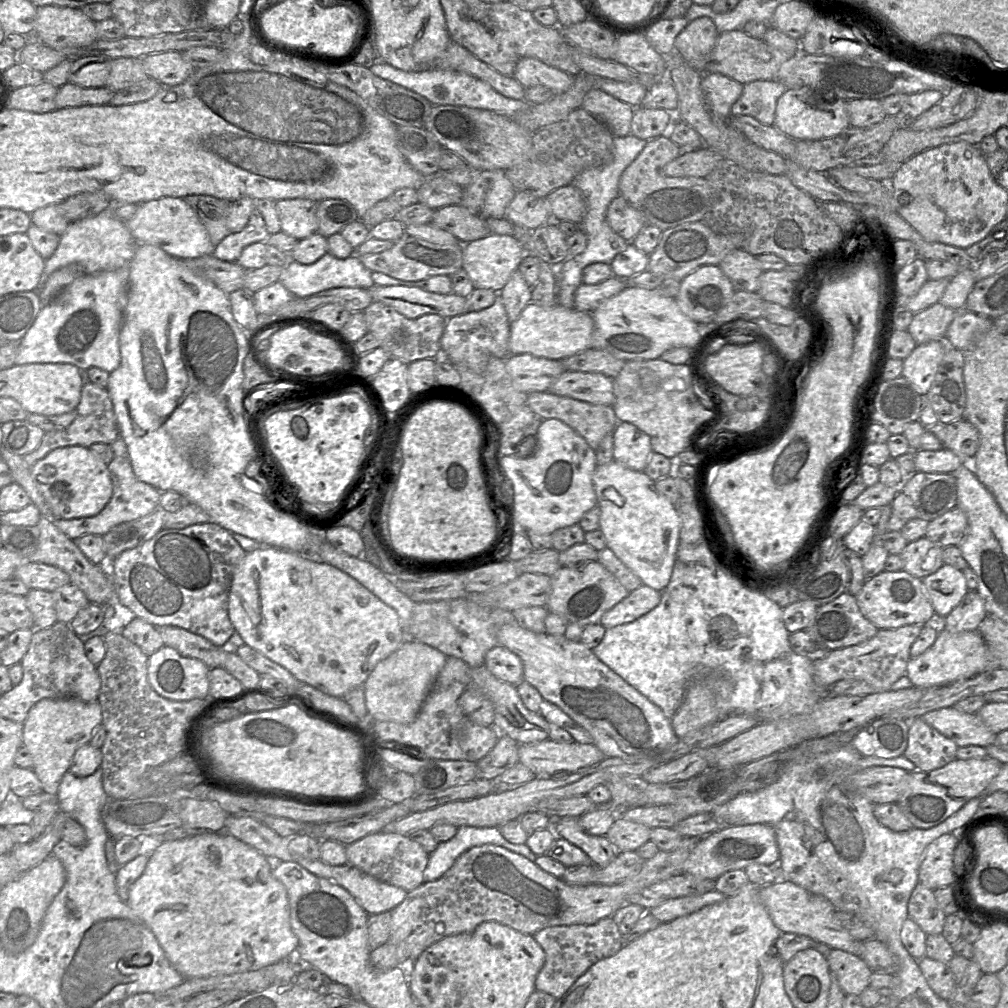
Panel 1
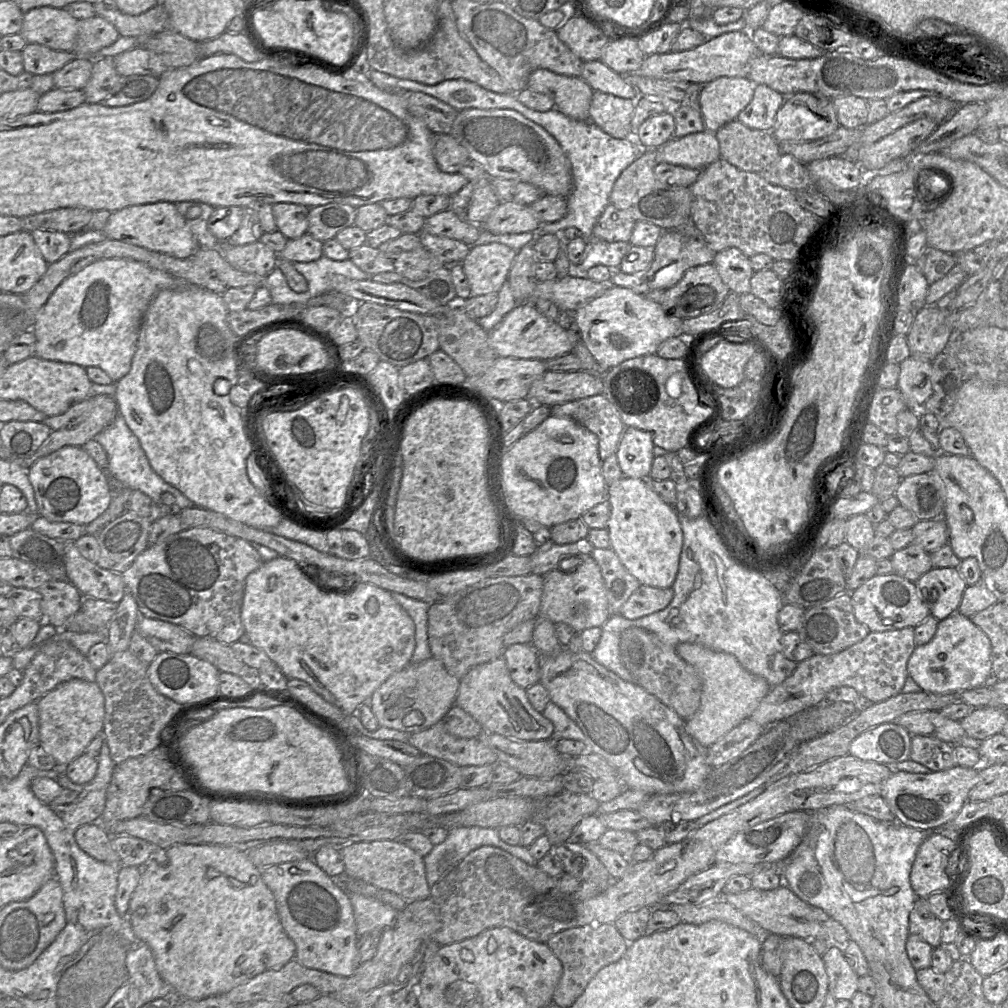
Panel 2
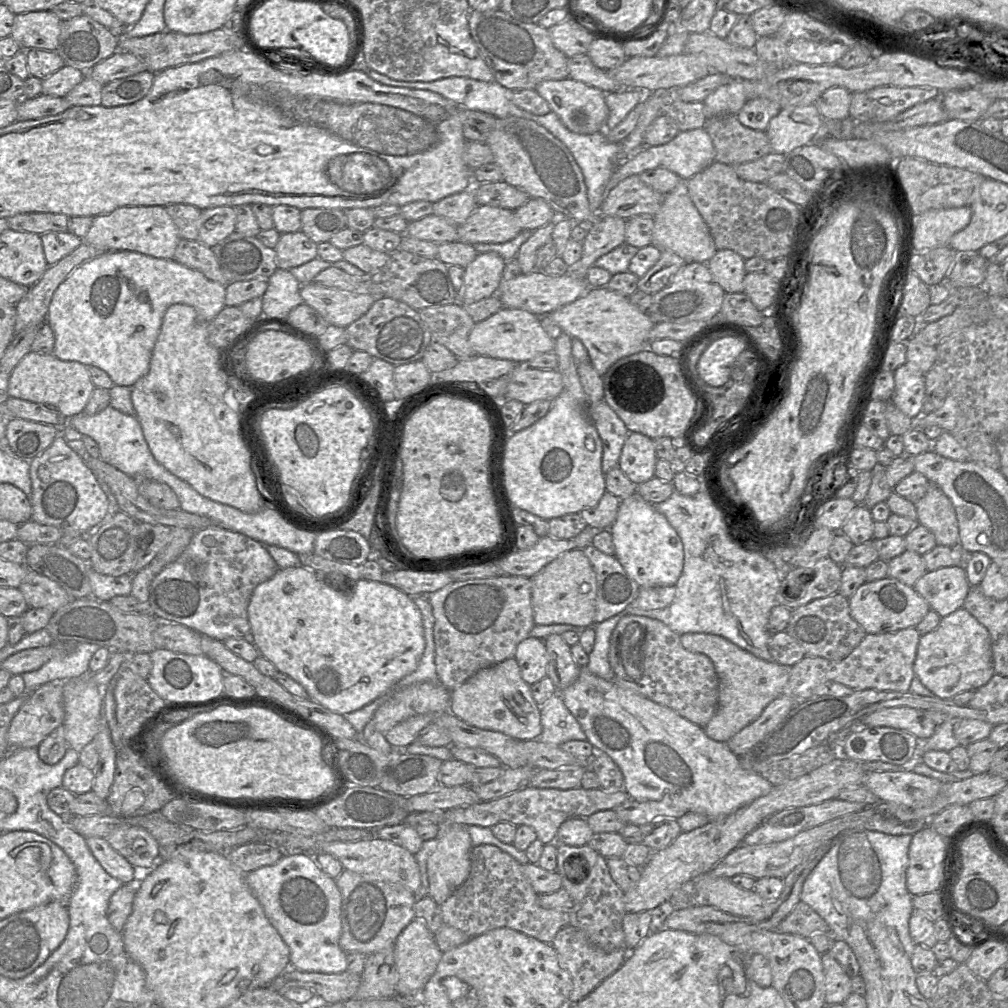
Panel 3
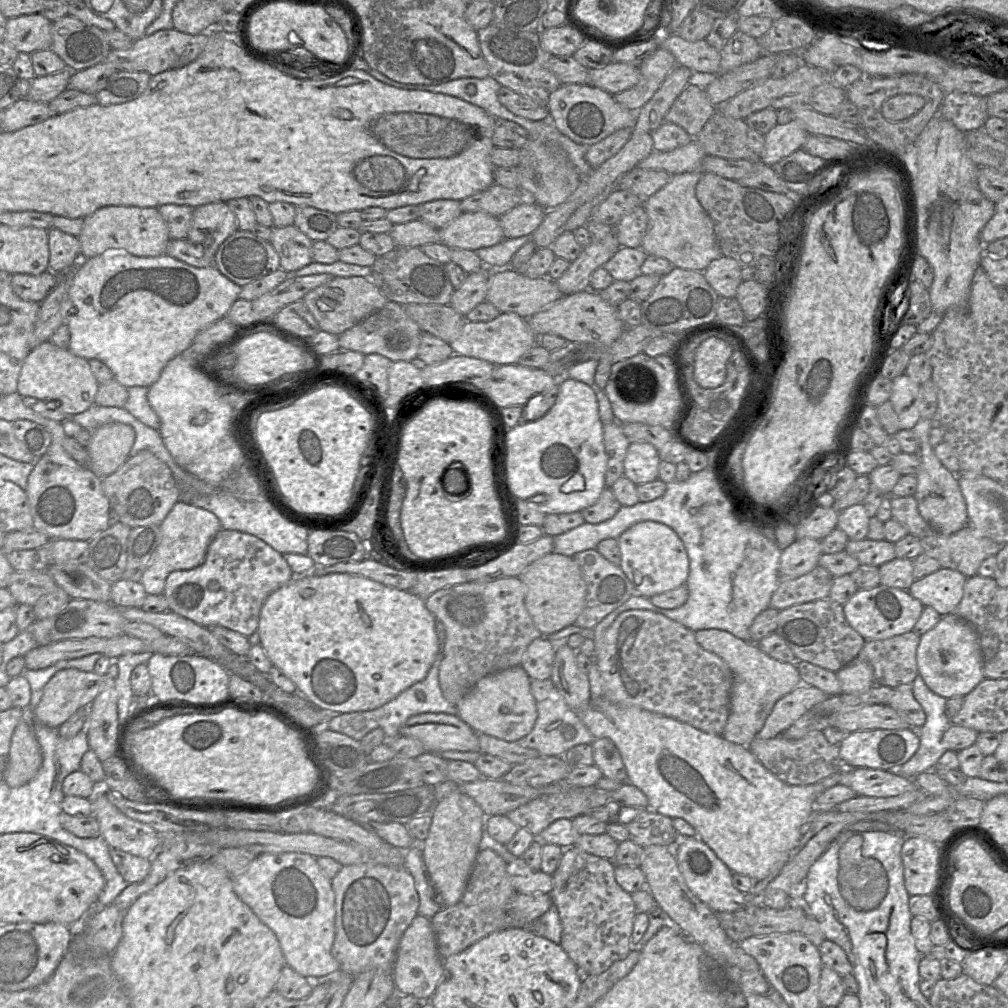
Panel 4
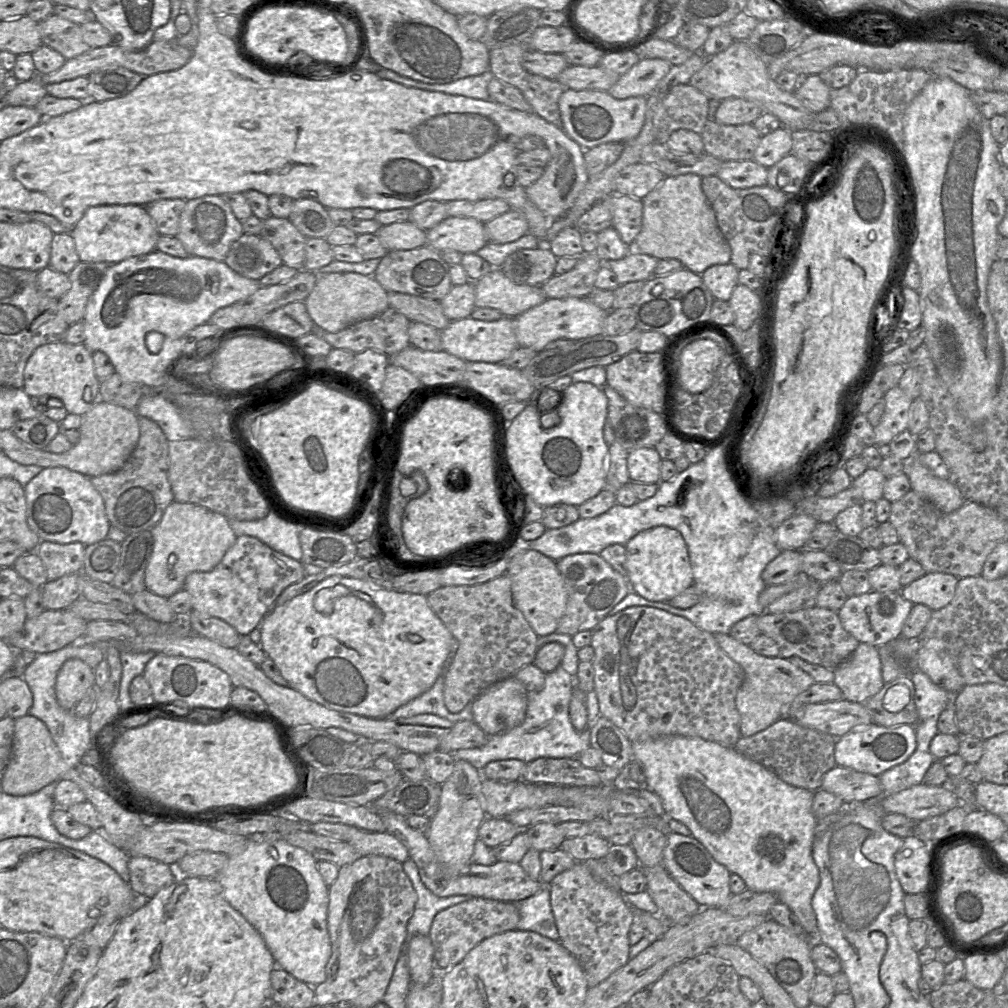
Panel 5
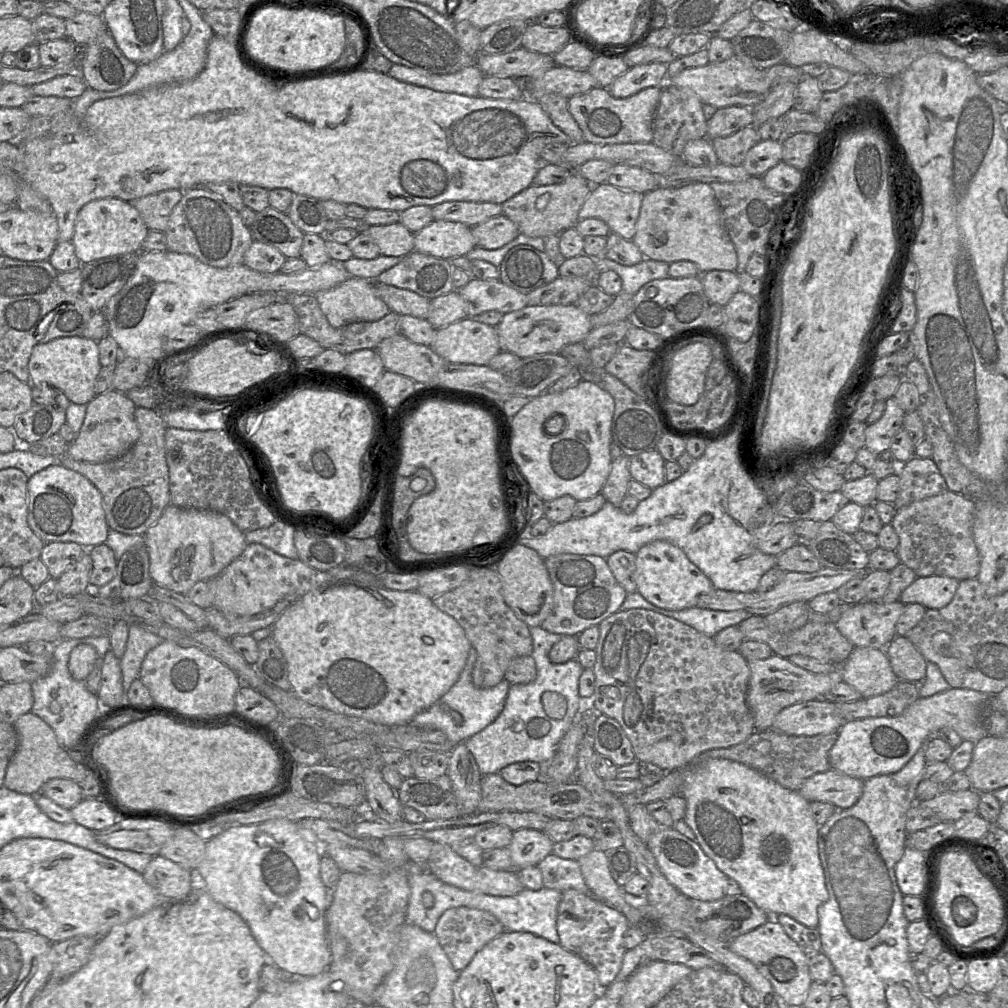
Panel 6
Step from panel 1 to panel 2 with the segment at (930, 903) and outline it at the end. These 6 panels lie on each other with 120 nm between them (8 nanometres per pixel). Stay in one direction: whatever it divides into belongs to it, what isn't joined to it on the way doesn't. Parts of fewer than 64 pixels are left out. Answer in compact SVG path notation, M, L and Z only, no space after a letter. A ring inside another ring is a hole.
M918 897L909 915L910 934L919 935L932 947L941 945L942 922L932 911L927 898Z

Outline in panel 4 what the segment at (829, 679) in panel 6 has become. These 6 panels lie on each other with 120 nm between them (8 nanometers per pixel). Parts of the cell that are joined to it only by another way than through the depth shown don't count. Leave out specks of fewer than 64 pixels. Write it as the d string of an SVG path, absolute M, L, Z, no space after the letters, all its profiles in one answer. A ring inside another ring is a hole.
M699 630L695 632L695 638L704 650L723 659L733 674L729 717L722 737L748 747L762 729L775 703L802 684L797 665L780 662L762 652L756 643L743 641L724 630Z

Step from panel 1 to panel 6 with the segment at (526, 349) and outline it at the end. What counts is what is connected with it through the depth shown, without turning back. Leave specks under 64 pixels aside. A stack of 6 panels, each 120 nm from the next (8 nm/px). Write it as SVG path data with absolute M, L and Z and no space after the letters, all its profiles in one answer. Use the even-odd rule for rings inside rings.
M465 317L436 329L431 349L445 362L488 365L502 349L496 327Z

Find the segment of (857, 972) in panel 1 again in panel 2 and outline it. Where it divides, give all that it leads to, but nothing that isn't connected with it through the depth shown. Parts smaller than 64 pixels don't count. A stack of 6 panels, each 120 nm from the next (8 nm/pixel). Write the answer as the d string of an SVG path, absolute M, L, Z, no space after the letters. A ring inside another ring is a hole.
M830 945L822 956L829 979L829 993L838 1000L851 1000L858 991L859 976L847 962L837 945Z

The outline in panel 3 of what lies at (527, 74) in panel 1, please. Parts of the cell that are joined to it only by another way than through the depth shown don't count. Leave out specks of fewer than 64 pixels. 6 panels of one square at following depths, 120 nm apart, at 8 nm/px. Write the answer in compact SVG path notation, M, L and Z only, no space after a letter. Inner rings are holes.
M567 77L562 80L545 80L540 82L535 91L544 98L550 108L572 132L593 134L605 130L609 110L605 102L606 93L581 81Z

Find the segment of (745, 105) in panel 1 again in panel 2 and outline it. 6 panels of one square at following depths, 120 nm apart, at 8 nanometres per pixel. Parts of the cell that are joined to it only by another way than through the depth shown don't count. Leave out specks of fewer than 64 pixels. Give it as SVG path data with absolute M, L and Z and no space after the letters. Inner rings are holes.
M756 84L751 102L737 116L745 126L772 131L776 114L787 97L764 84Z

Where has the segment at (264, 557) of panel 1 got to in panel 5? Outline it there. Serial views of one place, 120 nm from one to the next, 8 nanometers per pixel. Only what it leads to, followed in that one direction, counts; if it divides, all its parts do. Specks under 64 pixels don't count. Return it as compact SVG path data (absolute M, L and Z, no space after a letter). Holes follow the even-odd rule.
M333 575L325 578L324 580L319 582L315 587L313 587L311 590L294 597L293 599L291 599L290 601L288 601L287 603L281 606L273 606L270 612L262 620L260 624L260 631L261 631L261 641L260 641L261 648L265 652L266 656L270 657L275 662L282 676L289 682L290 687L292 689L295 689L296 691L300 692L310 700L315 701L326 708L340 711L340 712L352 713L352 714L373 718L373 719L384 719L400 706L410 702L411 700L415 699L416 697L428 691L434 685L437 678L442 673L444 664L448 668L455 654L455 638L453 637L451 632L447 629L447 627L444 625L444 623L441 621L441 619L431 609L427 601L427 596L420 595L420 594L406 593L406 592L398 592L393 589L386 589L384 587L380 587L366 580L350 578L345 576L338 576L338 575Z

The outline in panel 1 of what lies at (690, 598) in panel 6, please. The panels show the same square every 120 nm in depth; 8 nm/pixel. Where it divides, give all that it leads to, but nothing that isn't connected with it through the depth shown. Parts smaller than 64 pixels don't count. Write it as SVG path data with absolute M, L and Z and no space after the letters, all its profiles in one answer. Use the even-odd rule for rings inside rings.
M615 460L605 465L597 465L593 474L593 486L600 509L599 530L609 548L636 576L642 584L663 592L668 586L676 563L680 545L681 518L669 499L655 487L655 481L644 471L626 468Z

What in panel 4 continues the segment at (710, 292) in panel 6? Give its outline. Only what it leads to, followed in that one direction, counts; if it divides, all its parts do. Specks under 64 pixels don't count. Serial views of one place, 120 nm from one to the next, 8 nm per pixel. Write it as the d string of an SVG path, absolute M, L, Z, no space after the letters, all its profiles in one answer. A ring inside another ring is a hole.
M722 256L712 261L703 271L705 279L720 297L736 297L741 284L742 267L732 258Z

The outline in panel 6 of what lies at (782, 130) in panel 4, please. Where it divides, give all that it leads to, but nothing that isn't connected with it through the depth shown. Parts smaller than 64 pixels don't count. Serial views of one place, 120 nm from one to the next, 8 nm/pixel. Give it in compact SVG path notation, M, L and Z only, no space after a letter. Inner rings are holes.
M761 140L748 151L742 165L750 176L762 177L780 161L782 141Z

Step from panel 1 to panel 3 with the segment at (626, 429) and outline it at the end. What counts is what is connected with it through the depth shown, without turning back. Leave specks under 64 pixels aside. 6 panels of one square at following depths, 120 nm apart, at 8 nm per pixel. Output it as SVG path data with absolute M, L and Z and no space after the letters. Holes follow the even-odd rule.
M630 432L624 442L618 466L635 485L655 477L657 454L654 441L646 435Z

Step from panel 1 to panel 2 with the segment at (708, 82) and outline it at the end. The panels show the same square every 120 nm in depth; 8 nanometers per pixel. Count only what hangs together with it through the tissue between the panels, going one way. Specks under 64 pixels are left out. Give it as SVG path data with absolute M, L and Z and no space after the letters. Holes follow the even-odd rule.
M719 77L701 87L699 105L705 129L715 133L725 124L737 119L754 95L755 84L747 77Z

